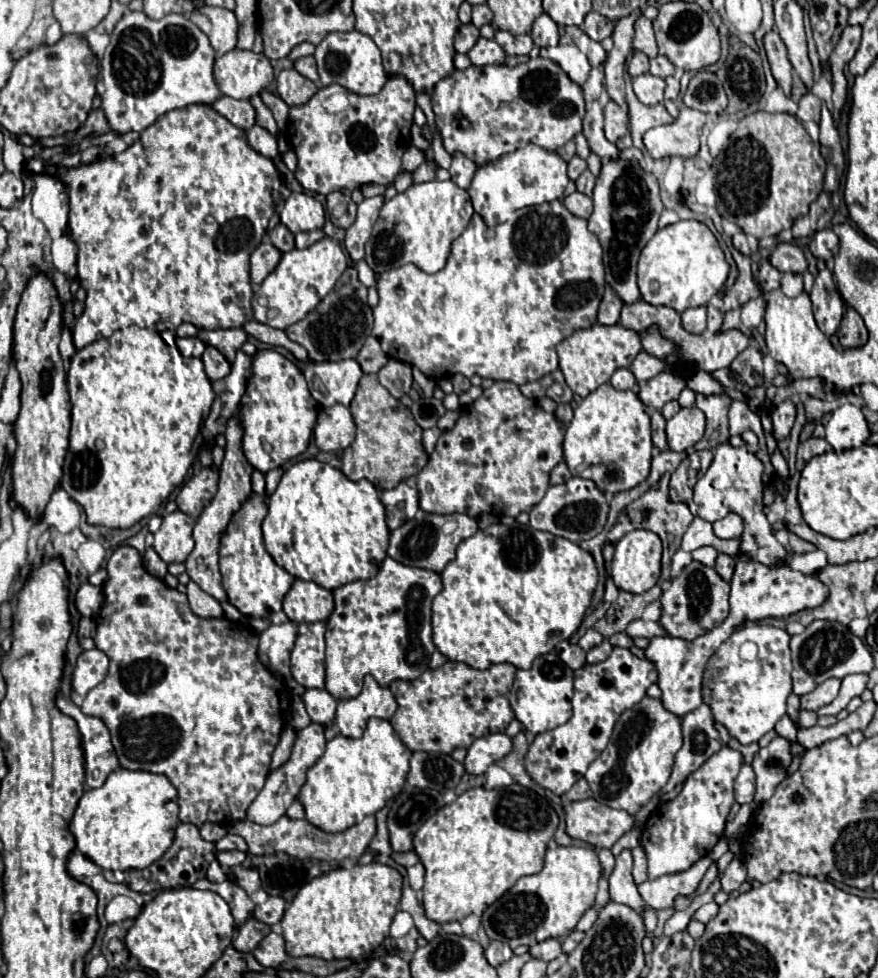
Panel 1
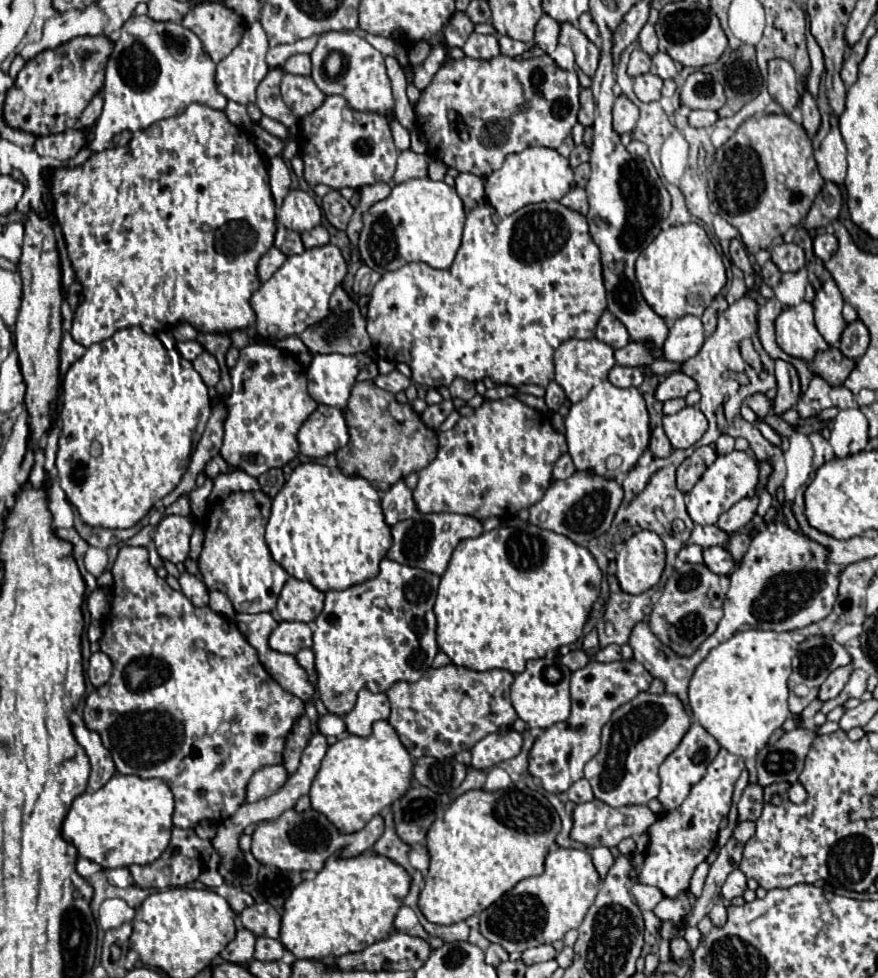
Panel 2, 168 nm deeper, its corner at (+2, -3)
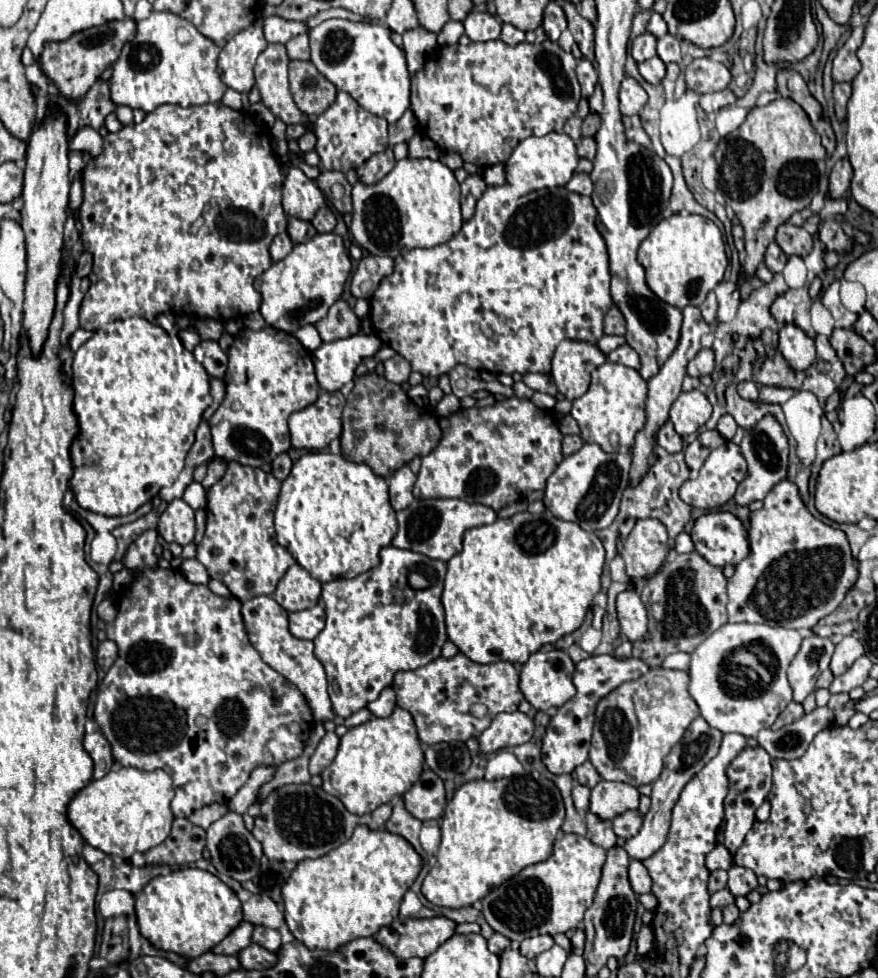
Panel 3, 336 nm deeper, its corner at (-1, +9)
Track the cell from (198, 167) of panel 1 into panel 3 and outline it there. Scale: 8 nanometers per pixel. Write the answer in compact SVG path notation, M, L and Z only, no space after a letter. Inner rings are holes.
M208 102L202 106L188 106L188 108L164 104L156 108L154 112L146 114L146 118L140 124L128 124L116 134L108 134L104 138L104 152L98 158L90 160L90 164L86 166L82 174L82 182L84 182L84 202L78 210L78 218L82 222L80 236L82 236L84 250L92 252L94 256L94 268L88 276L92 286L86 292L84 302L80 306L80 328L94 332L112 320L128 318L132 314L154 322L156 316L162 312L172 312L176 316L192 316L192 318L214 318L214 320L228 322L232 318L256 312L260 308L260 292L254 288L254 278L270 268L272 258L268 254L268 248L272 244L272 238L280 230L280 222L286 218L282 210L282 202L280 202L284 174L282 174L278 158L274 156L268 130L256 126L256 122L250 120L248 114L228 108L222 102ZM206 204L218 208L216 218L210 220L210 226L204 226L204 230L198 230L198 234L190 234L192 222L204 214Z

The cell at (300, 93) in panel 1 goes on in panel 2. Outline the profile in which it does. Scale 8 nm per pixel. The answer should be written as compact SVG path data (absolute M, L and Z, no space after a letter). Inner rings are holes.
M295 74L283 76L281 96L297 118L311 114L325 100L325 94L313 84L309 76L295 76Z

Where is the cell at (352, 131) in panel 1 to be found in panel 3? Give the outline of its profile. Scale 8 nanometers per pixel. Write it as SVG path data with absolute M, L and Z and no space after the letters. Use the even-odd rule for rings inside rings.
M338 92L336 102L316 118L314 134L318 138L316 152L322 160L322 168L348 172L364 164L372 154L386 150L388 146L388 122L376 114L360 108L352 96Z

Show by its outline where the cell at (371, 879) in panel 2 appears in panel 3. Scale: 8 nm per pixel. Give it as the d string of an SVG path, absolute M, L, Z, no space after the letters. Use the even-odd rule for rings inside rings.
M358 826L352 838L320 858L298 862L282 886L284 918L296 940L308 948L338 950L350 940L374 936L400 910L406 890L422 868L420 854L388 830Z

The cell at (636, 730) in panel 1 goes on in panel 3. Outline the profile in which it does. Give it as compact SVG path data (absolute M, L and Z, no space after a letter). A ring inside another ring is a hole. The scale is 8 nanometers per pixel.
M650 668L644 676L624 682L598 702L588 756L592 756L592 764L604 780L642 786L660 776L664 756L700 714L688 692L688 680L688 672L682 670Z

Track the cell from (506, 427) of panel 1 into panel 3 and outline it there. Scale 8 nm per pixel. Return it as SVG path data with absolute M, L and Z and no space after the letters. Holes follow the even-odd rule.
M516 396L500 400L486 408L462 408L448 418L440 418L442 440L440 444L422 458L422 468L416 480L416 492L422 498L458 498L472 500L494 510L514 504L520 498L536 490L544 490L548 476L556 470L562 456L562 434L552 412L536 408L530 400L520 400Z

